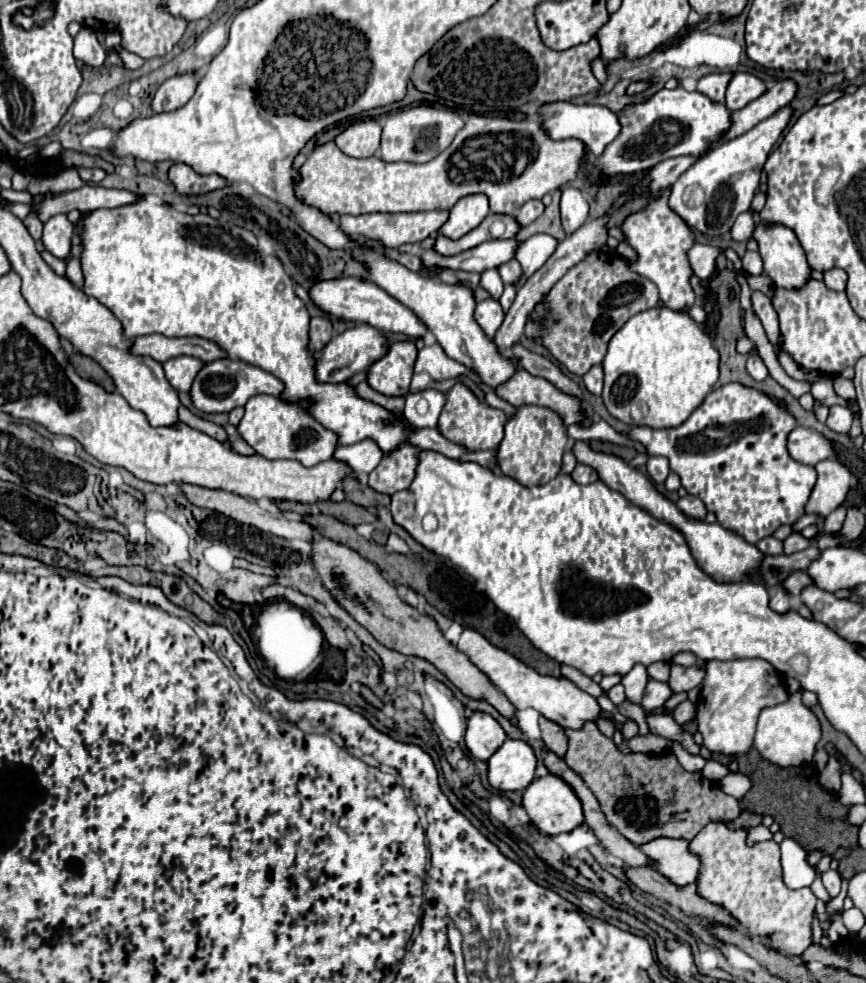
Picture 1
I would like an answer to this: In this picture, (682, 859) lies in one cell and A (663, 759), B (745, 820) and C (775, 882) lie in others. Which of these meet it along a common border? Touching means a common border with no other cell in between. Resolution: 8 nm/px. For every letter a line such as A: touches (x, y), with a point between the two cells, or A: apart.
A: touches (665, 837)
B: apart
C: touches (699, 860)

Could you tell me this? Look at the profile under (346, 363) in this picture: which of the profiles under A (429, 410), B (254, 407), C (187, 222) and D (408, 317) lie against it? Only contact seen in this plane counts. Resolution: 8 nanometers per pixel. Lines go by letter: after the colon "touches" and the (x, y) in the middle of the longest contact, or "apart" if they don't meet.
A: apart
B: apart
C: touches (320, 382)
D: touches (371, 326)

